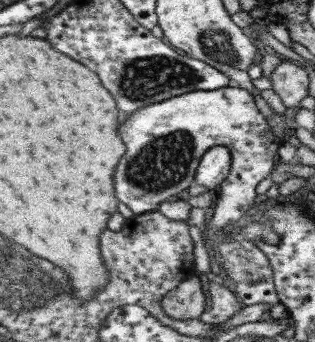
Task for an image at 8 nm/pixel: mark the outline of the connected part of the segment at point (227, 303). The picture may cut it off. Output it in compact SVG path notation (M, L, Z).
M211 279L206 284L206 290L210 296L210 310L197 316L197 319L201 320L202 323L218 324L224 322L243 307L228 289L211 281Z

